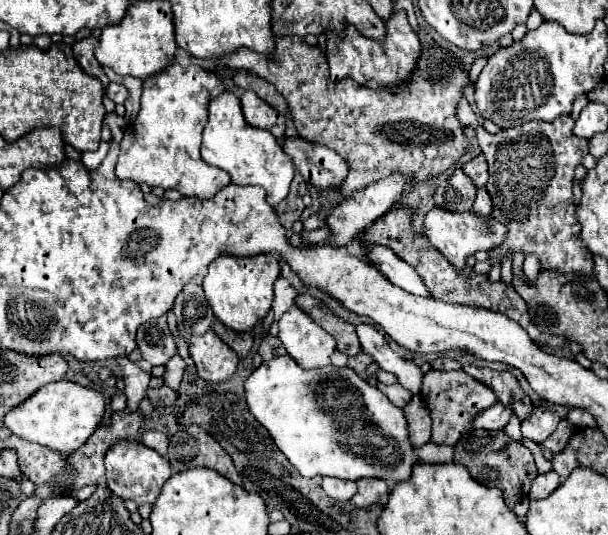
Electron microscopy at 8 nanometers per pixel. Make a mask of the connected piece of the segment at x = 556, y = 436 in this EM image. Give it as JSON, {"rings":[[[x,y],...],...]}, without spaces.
{"rings":[[[561,420],[561,424],[559,424],[559,428],[547,438],[547,440],[543,440],[541,442],[541,446],[543,448],[547,448],[549,452],[553,452],[553,454],[559,454],[565,446],[567,446],[567,442],[569,442],[569,438],[571,438],[571,432],[575,430],[575,426],[573,424],[569,424],[567,420]]]}

